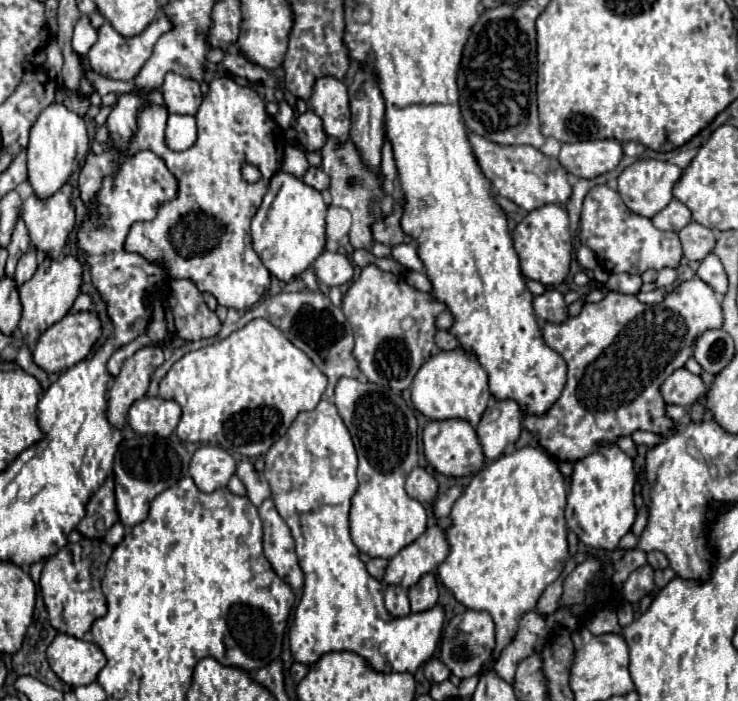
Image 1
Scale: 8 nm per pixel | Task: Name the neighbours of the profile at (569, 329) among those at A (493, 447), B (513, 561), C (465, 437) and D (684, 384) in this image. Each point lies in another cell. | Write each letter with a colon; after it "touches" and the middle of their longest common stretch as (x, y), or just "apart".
A: touches (521, 420)
B: touches (549, 454)
C: apart
D: touches (663, 382)

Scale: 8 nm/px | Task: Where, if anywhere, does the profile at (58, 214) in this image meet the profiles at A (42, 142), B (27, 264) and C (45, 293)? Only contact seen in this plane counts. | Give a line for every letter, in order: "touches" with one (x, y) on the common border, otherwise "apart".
A: touches (52, 195)
B: touches (35, 249)
C: touches (52, 258)

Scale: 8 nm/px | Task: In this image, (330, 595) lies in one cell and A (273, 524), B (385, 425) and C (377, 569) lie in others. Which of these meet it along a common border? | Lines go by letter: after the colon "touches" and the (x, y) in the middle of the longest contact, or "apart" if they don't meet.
A: touches (293, 539)
B: touches (356, 474)
C: touches (371, 575)

